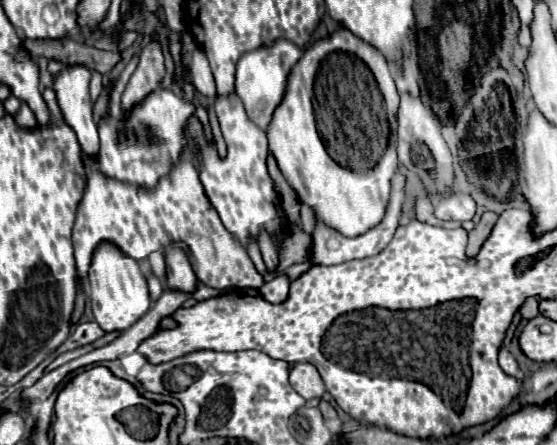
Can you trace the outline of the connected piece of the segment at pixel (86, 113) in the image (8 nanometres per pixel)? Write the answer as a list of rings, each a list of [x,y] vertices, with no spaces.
[[[68,65],[56,73],[52,81],[64,123],[76,131],[78,143],[86,155],[98,151],[98,129],[92,119],[92,101],[88,93],[90,79],[92,73],[86,65]]]

